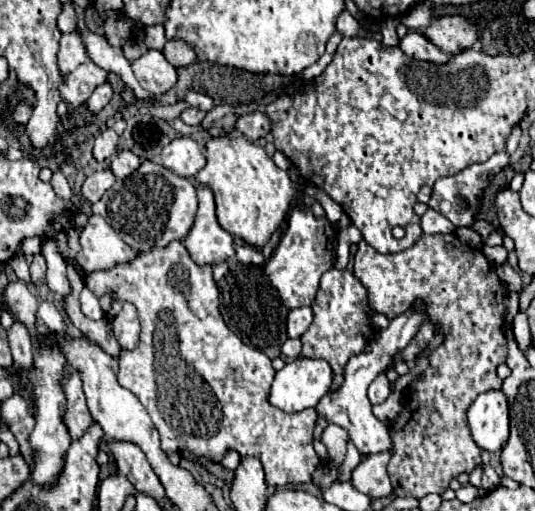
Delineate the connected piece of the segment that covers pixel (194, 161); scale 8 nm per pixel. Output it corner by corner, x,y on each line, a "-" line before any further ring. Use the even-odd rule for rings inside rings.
179,137
161,151
161,163
181,177
195,177
207,161
203,147
195,139

